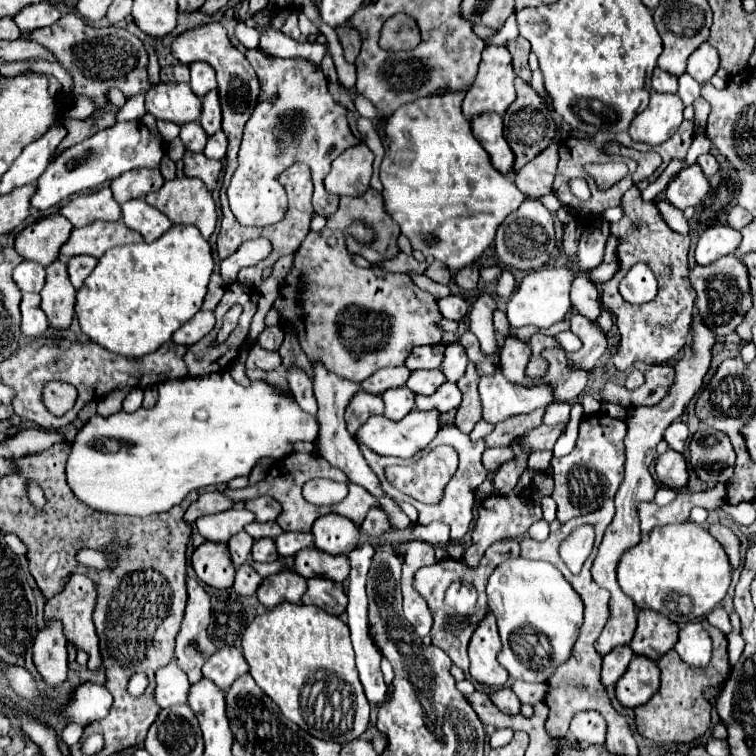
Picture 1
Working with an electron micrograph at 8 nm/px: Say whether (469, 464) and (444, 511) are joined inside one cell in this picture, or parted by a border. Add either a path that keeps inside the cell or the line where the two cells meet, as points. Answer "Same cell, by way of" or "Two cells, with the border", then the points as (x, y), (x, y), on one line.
Same cell, by way of (455, 486)

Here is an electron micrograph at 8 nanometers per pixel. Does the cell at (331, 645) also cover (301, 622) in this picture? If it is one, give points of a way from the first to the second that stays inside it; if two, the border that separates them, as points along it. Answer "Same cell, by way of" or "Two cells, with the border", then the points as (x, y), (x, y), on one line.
Same cell, by way of (331, 657)

